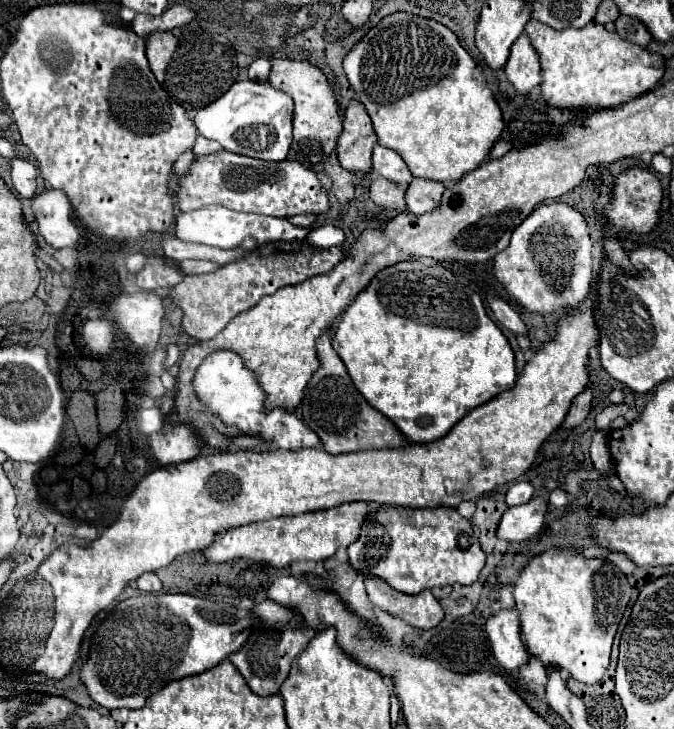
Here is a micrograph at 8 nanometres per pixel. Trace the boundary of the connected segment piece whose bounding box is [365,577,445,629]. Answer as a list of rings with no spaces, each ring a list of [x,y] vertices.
[[[373,577],[365,579],[365,587],[373,605],[385,609],[389,615],[399,617],[413,627],[433,629],[445,617],[439,601],[433,597],[431,591],[423,591],[419,595],[405,595],[391,589],[385,581]]]

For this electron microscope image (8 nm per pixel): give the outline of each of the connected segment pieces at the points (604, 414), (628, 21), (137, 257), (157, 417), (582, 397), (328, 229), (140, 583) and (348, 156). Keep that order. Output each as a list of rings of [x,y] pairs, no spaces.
[[[621,403],[621,405],[607,405],[597,417],[595,417],[595,425],[597,429],[609,429],[611,423],[617,419],[617,417],[625,417],[627,423],[633,423],[639,413],[635,409],[631,409],[627,403]]]
[[[621,15],[617,21],[615,21],[615,25],[617,25],[617,33],[625,39],[625,41],[631,41],[631,43],[635,43],[635,45],[641,45],[641,47],[647,47],[649,43],[651,43],[651,33],[647,31],[647,27],[645,25],[641,25],[641,21],[639,19],[631,19],[631,17],[627,17],[627,15]]]
[[[133,253],[133,255],[129,255],[125,259],[125,267],[127,267],[127,271],[137,273],[137,271],[141,271],[141,267],[143,267],[145,261],[147,261],[147,257],[143,253]]]
[[[149,407],[149,409],[139,409],[137,411],[137,421],[143,433],[155,433],[159,431],[159,425],[163,425],[163,413],[157,407]]]
[[[585,389],[583,393],[579,393],[575,399],[573,399],[573,405],[565,417],[565,423],[563,427],[575,427],[575,425],[581,425],[591,409],[591,401],[593,401],[593,389]]]
[[[321,225],[313,229],[307,237],[307,241],[317,249],[329,249],[333,245],[341,245],[345,241],[345,233],[337,225]]]
[[[145,573],[137,579],[137,587],[145,593],[157,593],[163,588],[162,582],[157,579],[155,573]]]
[[[351,101],[345,111],[343,133],[337,141],[337,157],[343,169],[351,173],[371,173],[371,151],[377,143],[371,119],[359,101]]]

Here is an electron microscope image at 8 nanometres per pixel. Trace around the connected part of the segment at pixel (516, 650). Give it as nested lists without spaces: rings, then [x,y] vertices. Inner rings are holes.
[[[507,609],[497,611],[491,615],[485,623],[485,633],[491,643],[493,657],[501,667],[507,671],[519,669],[523,663],[527,663],[529,653],[521,641],[519,635],[519,611]]]

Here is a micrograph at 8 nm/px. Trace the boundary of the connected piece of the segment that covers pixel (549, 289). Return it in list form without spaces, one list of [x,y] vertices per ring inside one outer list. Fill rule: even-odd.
[[[541,203],[513,231],[507,249],[495,255],[495,277],[533,313],[555,313],[581,303],[591,283],[591,239],[579,211],[565,203]]]

